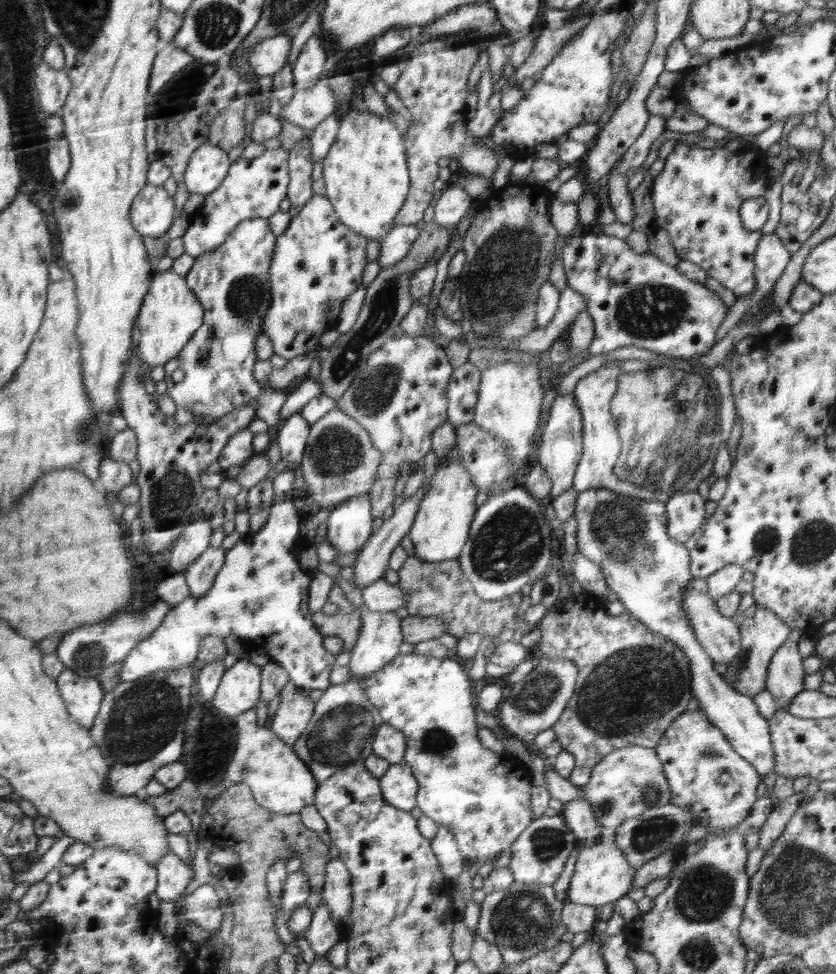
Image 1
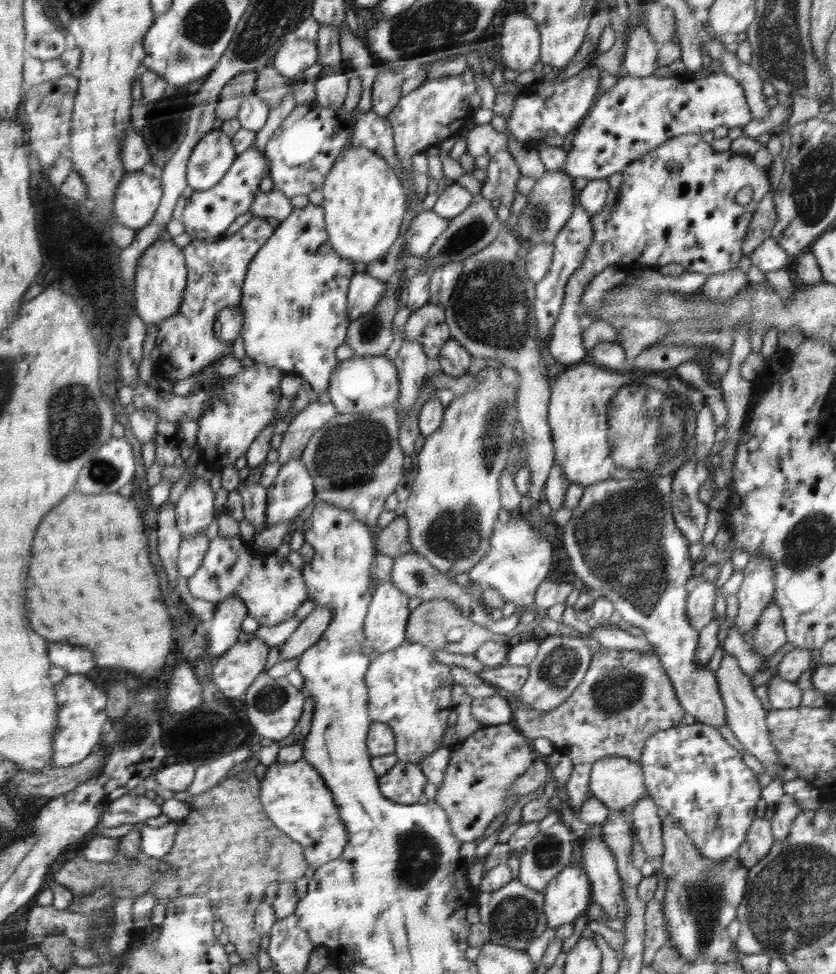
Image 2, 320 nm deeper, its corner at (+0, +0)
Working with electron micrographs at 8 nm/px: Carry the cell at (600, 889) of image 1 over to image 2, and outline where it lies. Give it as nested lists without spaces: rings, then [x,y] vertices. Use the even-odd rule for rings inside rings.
[[[568,865],[548,883],[544,893],[544,916],[548,928],[574,923],[591,903],[591,882],[584,867]]]

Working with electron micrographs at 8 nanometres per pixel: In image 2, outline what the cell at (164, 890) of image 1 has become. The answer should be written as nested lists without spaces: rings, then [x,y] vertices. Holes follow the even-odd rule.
[[[170,821],[164,826],[141,828],[143,853],[146,856],[161,859],[171,851],[178,830],[179,824],[176,821]]]

